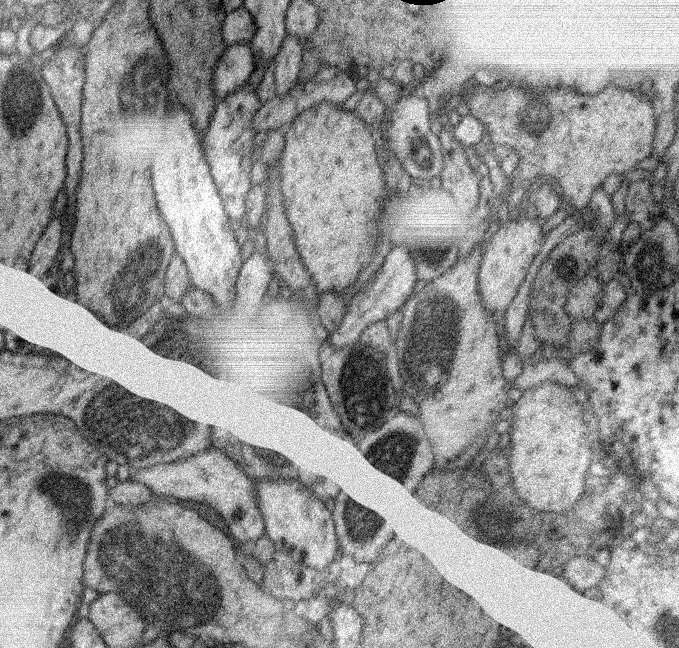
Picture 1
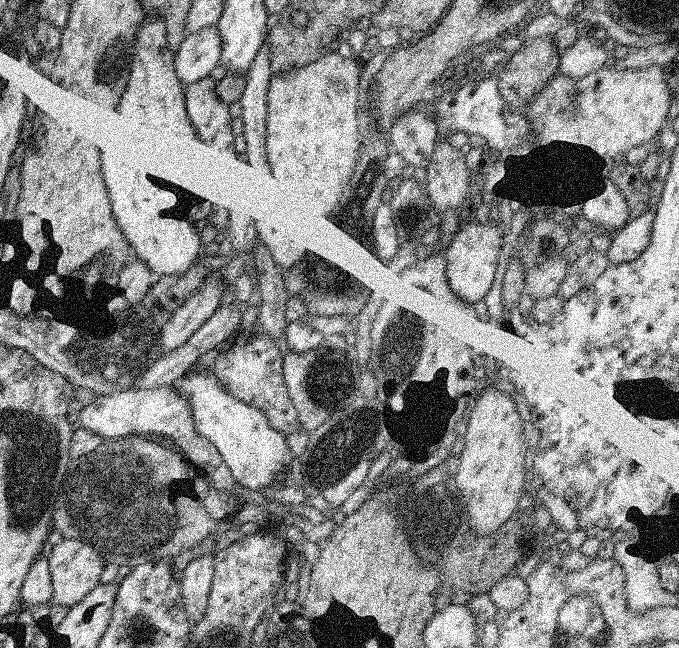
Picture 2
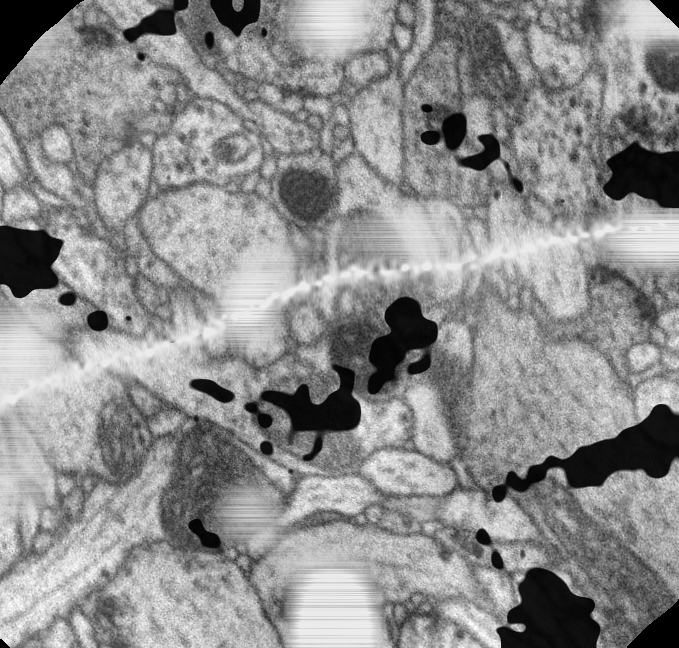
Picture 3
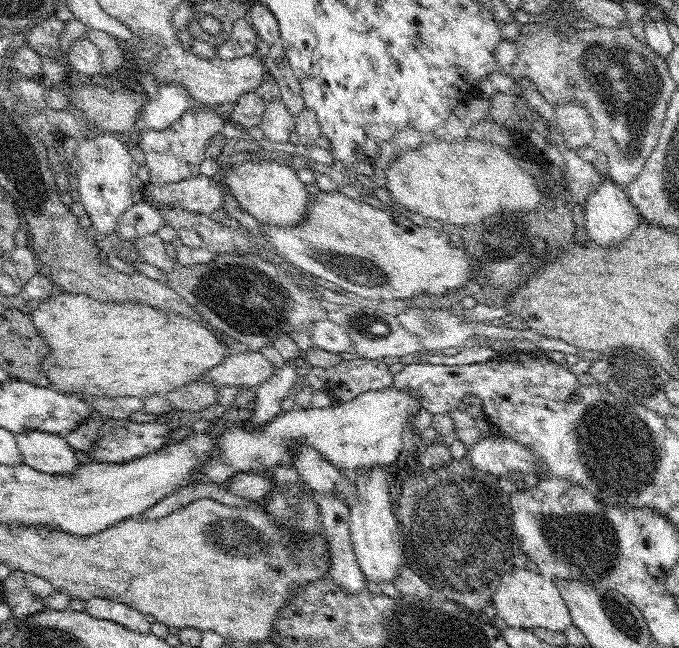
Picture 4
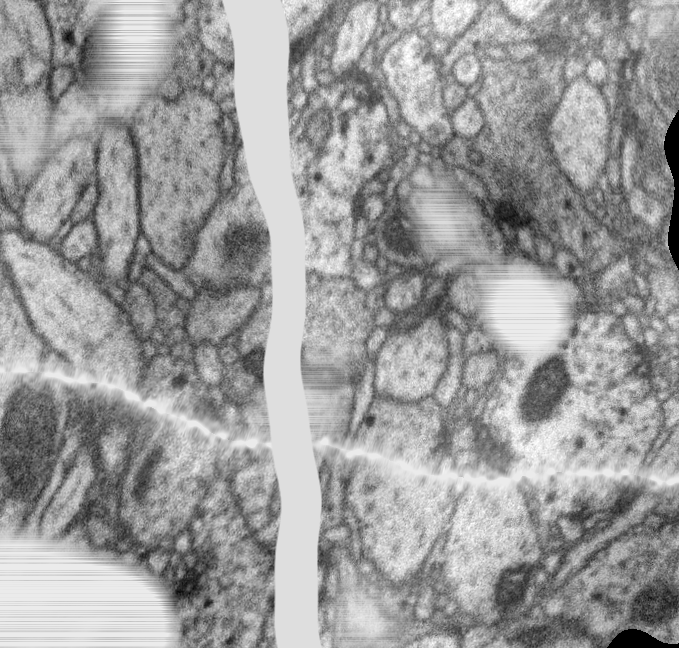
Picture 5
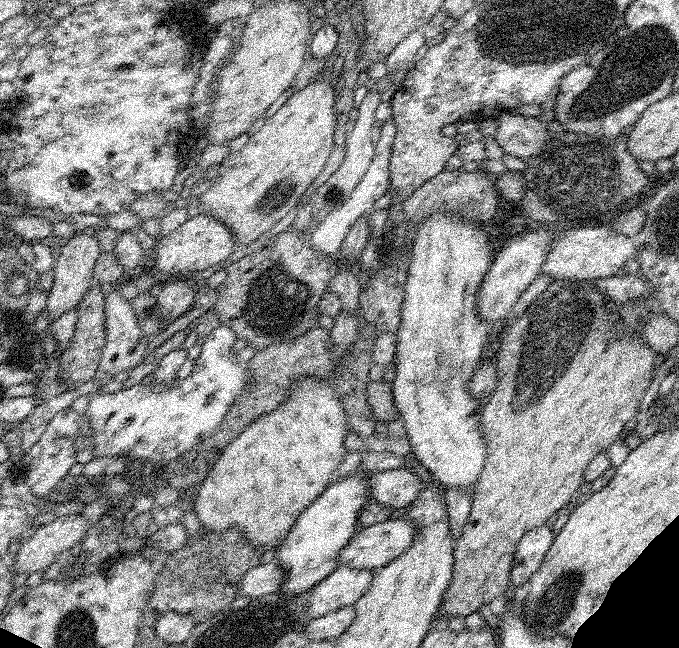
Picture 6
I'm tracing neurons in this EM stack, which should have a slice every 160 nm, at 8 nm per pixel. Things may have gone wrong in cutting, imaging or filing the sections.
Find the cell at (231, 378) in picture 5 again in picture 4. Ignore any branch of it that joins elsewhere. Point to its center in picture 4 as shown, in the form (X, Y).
(240, 299)

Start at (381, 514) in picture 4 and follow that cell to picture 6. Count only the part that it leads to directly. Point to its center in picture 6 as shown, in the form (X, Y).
(587, 252)

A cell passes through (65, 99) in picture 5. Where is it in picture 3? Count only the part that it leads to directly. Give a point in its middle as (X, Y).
(21, 202)

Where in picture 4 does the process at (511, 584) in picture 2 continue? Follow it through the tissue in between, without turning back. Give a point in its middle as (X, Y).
(574, 121)

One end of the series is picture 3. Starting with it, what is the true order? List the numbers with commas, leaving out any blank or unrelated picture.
3, 1, 2, 4, 6, 5

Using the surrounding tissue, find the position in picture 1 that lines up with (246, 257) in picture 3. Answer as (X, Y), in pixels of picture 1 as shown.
(342, 235)

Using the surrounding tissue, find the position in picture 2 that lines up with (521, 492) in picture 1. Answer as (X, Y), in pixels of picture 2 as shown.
(461, 489)

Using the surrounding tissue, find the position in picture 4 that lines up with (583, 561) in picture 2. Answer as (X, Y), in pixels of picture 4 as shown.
(527, 64)

